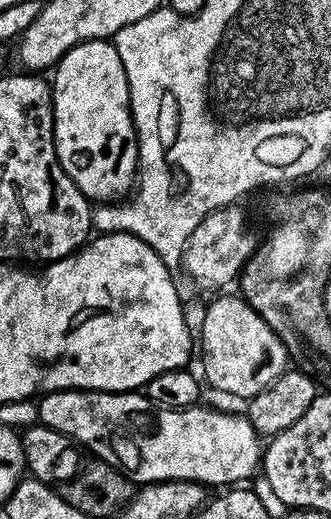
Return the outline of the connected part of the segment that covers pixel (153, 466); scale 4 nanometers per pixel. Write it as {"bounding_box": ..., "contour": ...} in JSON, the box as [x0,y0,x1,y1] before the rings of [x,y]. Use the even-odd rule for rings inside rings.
{"bounding_box":[39,389,262,485],"contour":[[[73,389],[71,391],[49,391],[39,400],[40,417],[39,422],[43,426],[61,431],[67,435],[69,440],[85,443],[93,451],[95,458],[101,463],[109,463],[124,472],[133,484],[145,485],[154,483],[170,482],[172,480],[188,480],[190,482],[211,485],[210,483],[228,483],[224,485],[240,485],[243,479],[248,479],[252,474],[259,472],[262,467],[262,436],[256,431],[251,421],[243,414],[227,415],[224,411],[211,411],[205,405],[186,407],[182,411],[171,411],[165,407],[158,407],[149,401],[147,394],[137,393],[136,391],[85,391],[83,389]]]}

